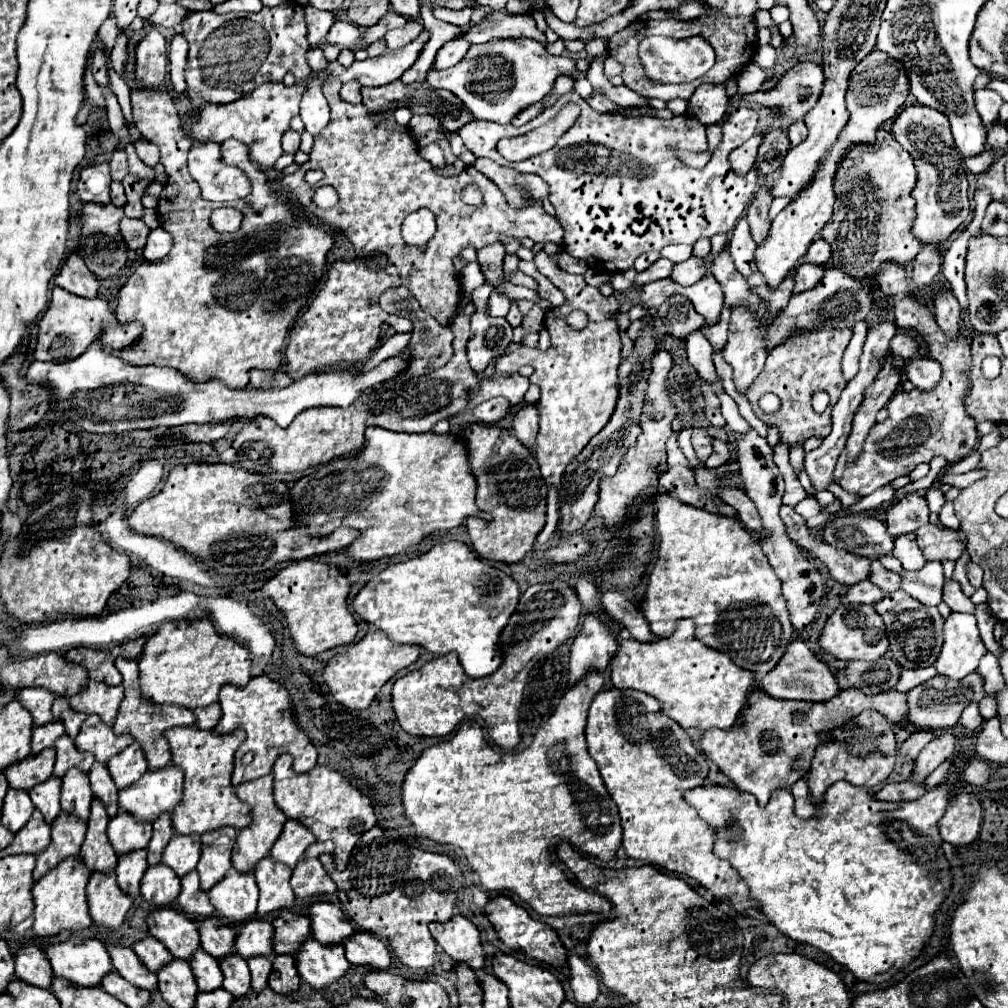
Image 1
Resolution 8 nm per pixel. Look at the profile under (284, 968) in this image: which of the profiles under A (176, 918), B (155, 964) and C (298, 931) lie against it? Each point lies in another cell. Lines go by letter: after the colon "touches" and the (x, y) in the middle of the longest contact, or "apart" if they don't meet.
A: apart
B: apart
C: touches (284, 954)

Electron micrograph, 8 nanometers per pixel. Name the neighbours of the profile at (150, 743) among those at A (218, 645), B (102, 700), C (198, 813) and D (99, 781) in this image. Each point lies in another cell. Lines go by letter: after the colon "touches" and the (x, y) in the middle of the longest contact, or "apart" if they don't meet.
A: touches (164, 703)
B: touches (121, 702)
C: touches (168, 741)
D: apart

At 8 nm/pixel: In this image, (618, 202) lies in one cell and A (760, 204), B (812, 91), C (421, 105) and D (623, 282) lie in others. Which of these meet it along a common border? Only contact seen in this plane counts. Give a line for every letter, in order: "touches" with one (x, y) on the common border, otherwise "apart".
A: touches (752, 199)
B: touches (751, 105)
C: touches (464, 125)
D: touches (623, 270)

